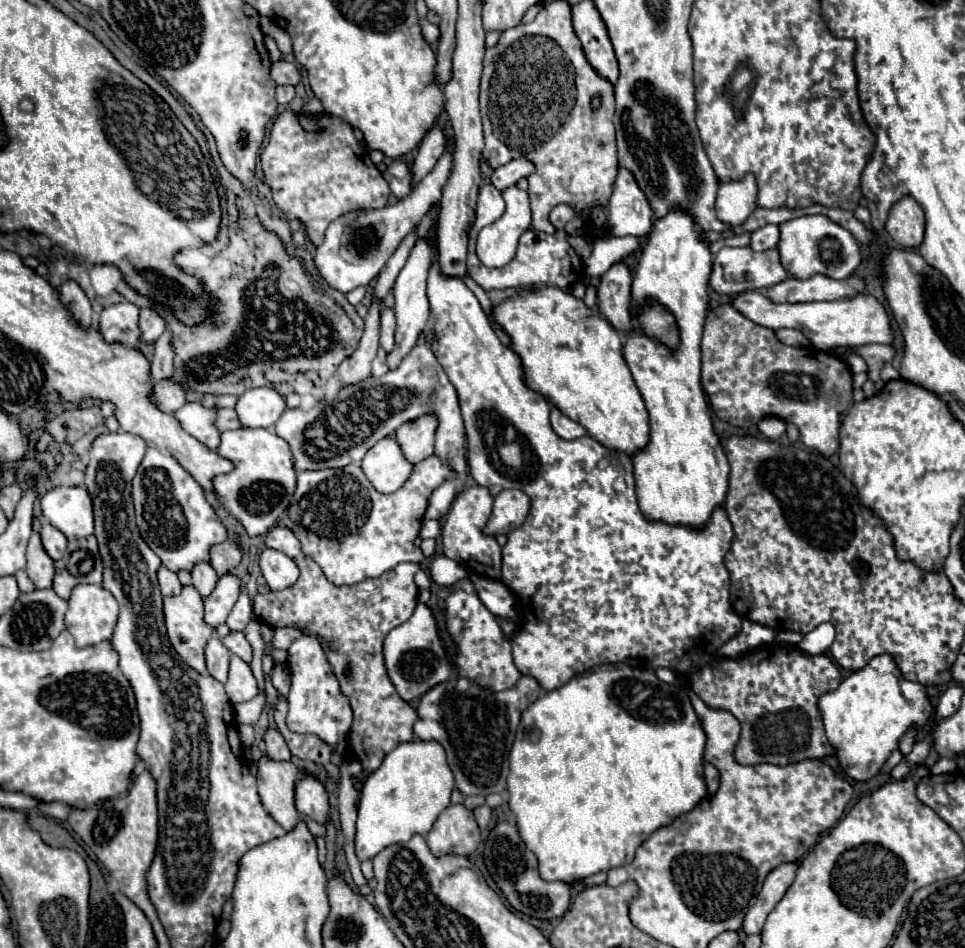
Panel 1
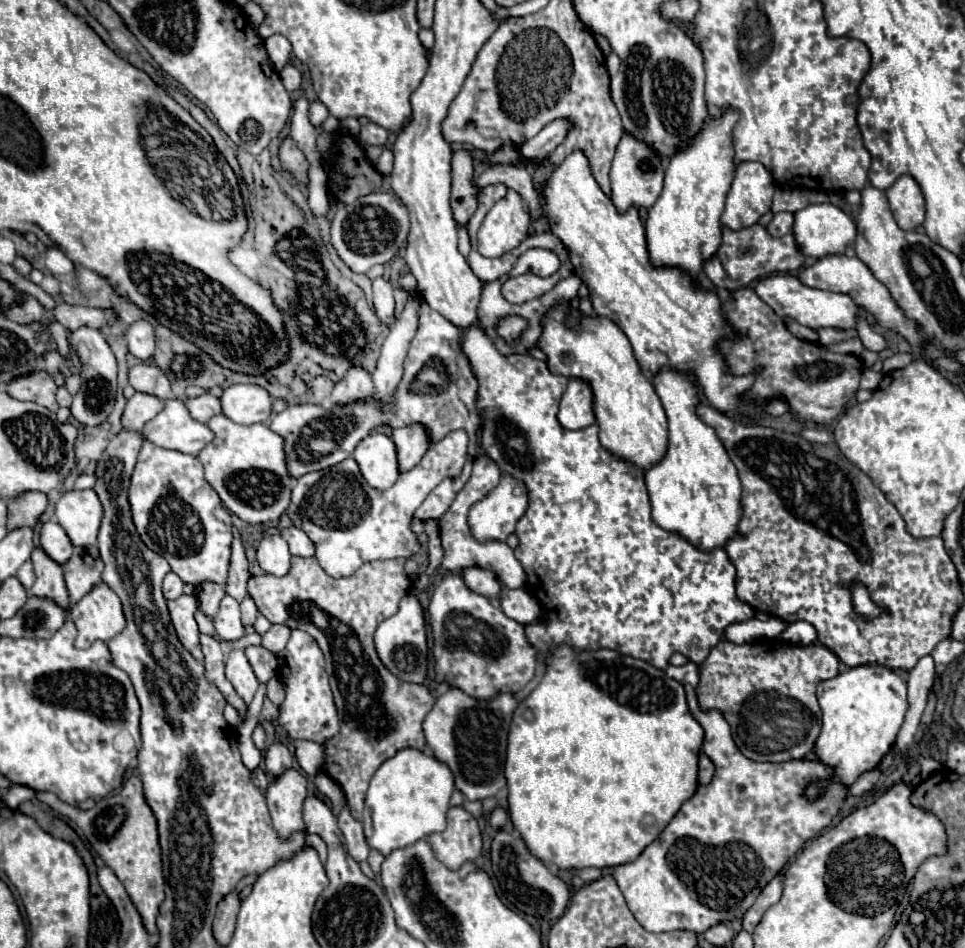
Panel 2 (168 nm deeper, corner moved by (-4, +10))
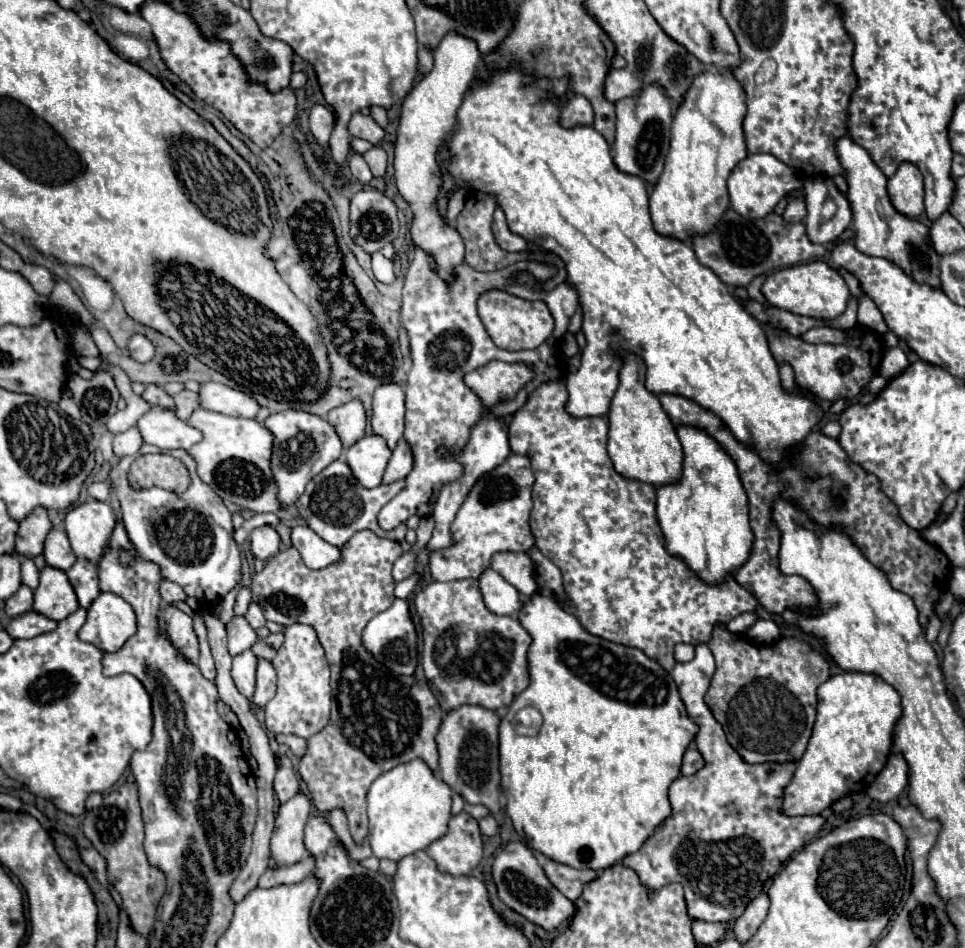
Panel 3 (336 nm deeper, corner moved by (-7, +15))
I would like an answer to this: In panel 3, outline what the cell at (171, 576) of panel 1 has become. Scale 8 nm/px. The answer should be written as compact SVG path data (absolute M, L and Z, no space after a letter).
M163 580L159 590L161 590L161 598L165 604L175 604L175 602L181 602L187 598L185 590L179 584L173 584L171 580Z

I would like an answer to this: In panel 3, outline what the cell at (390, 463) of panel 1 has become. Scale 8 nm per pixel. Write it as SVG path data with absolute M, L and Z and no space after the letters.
M377 434L363 436L345 454L347 464L351 466L355 478L365 488L375 488L381 484L389 456L391 456L391 448Z

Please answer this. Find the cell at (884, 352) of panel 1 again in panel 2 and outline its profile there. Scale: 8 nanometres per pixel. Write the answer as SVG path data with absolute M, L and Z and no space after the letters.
M816 329L816 333L818 333L822 345L838 343L838 341L844 341L850 337L850 335L846 335L846 331L840 331L840 329Z

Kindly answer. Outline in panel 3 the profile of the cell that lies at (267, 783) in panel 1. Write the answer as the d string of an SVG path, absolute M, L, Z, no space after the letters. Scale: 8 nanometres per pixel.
M297 792L293 800L279 804L275 816L275 830L271 836L271 854L279 866L291 866L307 854L303 844L303 826L309 812L311 798L305 792Z

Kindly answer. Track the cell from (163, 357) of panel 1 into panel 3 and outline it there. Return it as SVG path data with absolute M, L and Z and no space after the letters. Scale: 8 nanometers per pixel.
M147 384L147 386L145 386L145 392L143 392L143 398L145 398L149 404L153 404L153 406L157 406L157 404L161 404L161 406L165 406L165 408L171 408L171 406L173 406L173 396L169 396L169 394L163 390L161 384Z

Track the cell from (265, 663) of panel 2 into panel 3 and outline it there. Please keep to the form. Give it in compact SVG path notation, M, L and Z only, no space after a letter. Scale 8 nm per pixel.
M257 660L257 690L251 698L255 706L265 706L275 696L275 668L269 660Z

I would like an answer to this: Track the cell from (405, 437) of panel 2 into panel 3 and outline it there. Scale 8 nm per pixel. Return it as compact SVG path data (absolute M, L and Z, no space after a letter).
M401 438L401 440L397 442L397 448L393 450L393 456L391 456L389 466L387 466L387 470L385 470L383 484L401 480L401 478L405 478L411 470L413 470L413 452L411 452L411 446L407 444L407 440Z

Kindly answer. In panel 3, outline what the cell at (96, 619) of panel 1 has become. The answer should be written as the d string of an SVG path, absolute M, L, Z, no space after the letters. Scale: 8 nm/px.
M101 592L87 608L87 622L79 630L79 638L103 652L115 652L135 630L137 624L131 604L113 592Z

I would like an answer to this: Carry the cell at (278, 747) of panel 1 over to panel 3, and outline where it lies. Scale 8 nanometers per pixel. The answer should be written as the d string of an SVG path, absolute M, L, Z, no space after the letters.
M277 756L277 774L275 774L273 788L275 788L279 802L285 802L299 792L301 788L299 778L297 778L297 772L289 756Z

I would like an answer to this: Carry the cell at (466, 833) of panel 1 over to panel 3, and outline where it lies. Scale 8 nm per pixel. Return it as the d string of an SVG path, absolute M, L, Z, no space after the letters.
M467 812L451 816L449 832L429 844L427 852L437 862L439 870L453 876L469 874L483 858L483 842L477 820Z

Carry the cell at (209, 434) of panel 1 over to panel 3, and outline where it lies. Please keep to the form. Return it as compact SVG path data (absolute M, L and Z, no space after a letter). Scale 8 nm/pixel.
M153 406L139 422L137 428L147 444L159 446L163 450L183 448L189 450L193 444L201 442L201 432L197 428L189 428L189 424L173 412L173 408Z

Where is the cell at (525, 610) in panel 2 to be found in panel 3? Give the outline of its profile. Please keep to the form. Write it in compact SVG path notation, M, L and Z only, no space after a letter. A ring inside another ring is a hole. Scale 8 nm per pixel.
M533 594L523 606L521 606L521 612L517 612L517 620L521 622L521 626L531 634L531 638L533 638L533 644L531 644L531 648L529 648L529 674L531 674L531 682L529 682L529 686L515 698L513 703L510 706L510 712L508 712L503 717L503 722L501 722L501 726L499 726L499 770L501 770L501 790L505 792L505 796L507 796L507 816L511 818L511 822L513 822L513 828L517 830L517 834L523 838L523 842L531 848L531 850L537 850L537 852L541 852L541 854L545 854L547 858L551 858L551 860L555 860L555 862L561 862L561 864L567 864L567 866L571 866L571 868L591 868L591 870L605 870L605 868L609 868L609 866L613 866L613 864L619 864L625 856L629 856L629 854L633 854L633 852L637 852L639 848L641 848L641 844L645 844L645 840L669 818L669 812L671 812L671 808L669 808L669 796L667 796L667 790L669 790L669 784L675 780L675 778L679 778L681 776L681 760L683 760L683 754L685 754L685 750L689 748L689 744L695 740L695 734L699 732L699 726L687 716L687 710L685 710L685 704L683 704L683 700L681 700L681 694L679 694L679 688L677 688L677 684L675 684L675 680L671 678L671 674L669 672L665 672L663 668L661 668L661 664L657 664L657 660L653 660L653 658L649 658L649 656L645 656L641 650L637 650L637 648L627 648L627 646L623 646L623 644L615 644L615 642L609 642L609 640L603 640L603 638L597 638L597 636L593 636L593 634L589 634L589 632L585 632L583 630L583 626L579 624L579 620L575 618L575 616L571 616L571 614L567 614L553 598L549 598L549 596L543 596L543 594ZM528 710L534 710L536 713L538 710L541 712L541 716L543 716L543 726L540 726L537 733L532 733L528 735L528 733L523 730L523 728L516 724L516 727L513 727L513 724L509 722L513 719L514 715L523 715L521 713L528 713Z

